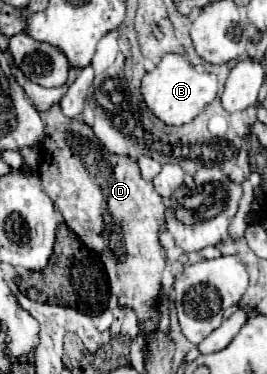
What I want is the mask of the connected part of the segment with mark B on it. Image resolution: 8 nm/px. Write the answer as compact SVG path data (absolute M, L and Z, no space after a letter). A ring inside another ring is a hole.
M168 53L160 63L142 77L140 85L146 107L166 125L190 123L208 103L216 99L218 81L212 73L198 73L182 55Z

